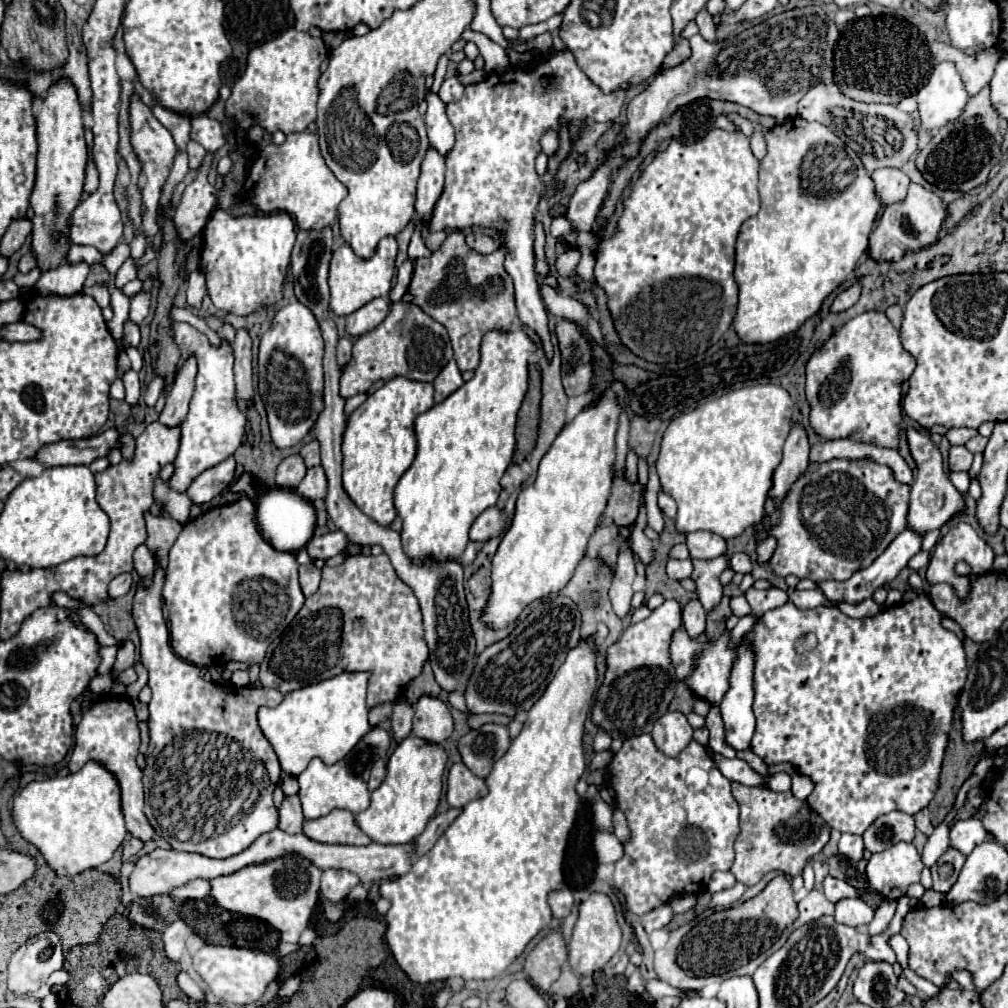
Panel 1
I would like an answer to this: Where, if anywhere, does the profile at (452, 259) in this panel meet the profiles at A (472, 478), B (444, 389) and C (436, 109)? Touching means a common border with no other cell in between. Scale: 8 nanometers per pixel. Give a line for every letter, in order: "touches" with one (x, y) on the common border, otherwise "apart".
A: touches (483, 337)
B: touches (457, 365)
C: apart

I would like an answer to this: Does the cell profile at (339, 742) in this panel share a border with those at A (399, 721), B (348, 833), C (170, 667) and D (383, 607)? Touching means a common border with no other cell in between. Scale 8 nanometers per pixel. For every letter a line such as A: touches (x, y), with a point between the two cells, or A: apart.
A: apart
B: apart
C: touches (265, 735)
D: touches (334, 676)

